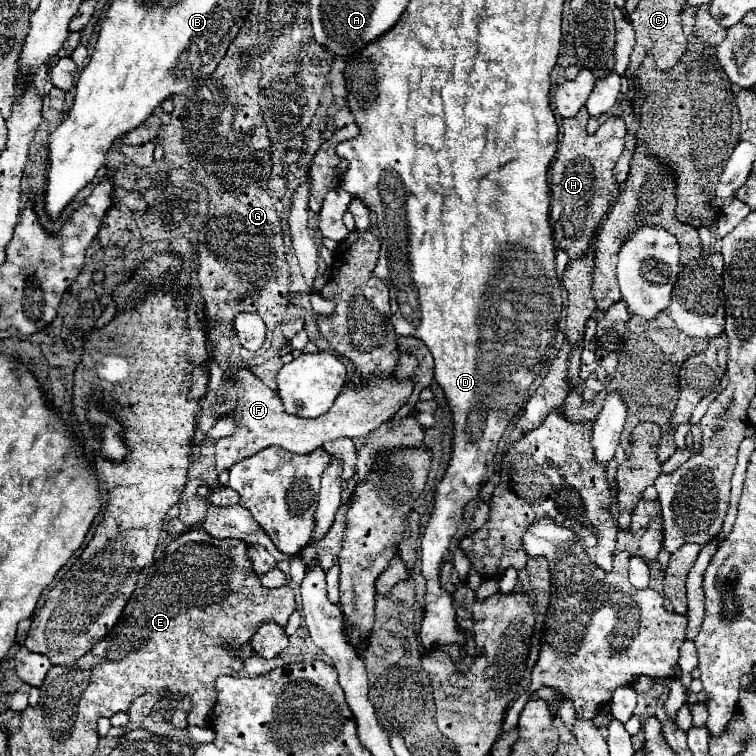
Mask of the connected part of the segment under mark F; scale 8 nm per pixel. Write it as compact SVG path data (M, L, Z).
M404 352L400 354L400 362L392 374L380 374L376 382L370 380L354 380L348 382L350 386L344 386L344 390L338 394L332 410L318 418L300 418L284 412L284 406L280 402L280 396L270 390L266 384L260 382L258 376L254 376L248 370L240 370L234 374L230 386L228 386L228 400L220 402L216 412L224 412L238 420L238 430L216 442L216 470L218 474L222 470L230 470L236 462L268 448L268 446L280 446L296 454L310 454L312 450L320 448L326 440L336 440L342 436L348 438L362 438L368 432L376 430L382 422L392 418L410 398L414 390L412 374L416 370L418 362L416 356Z

